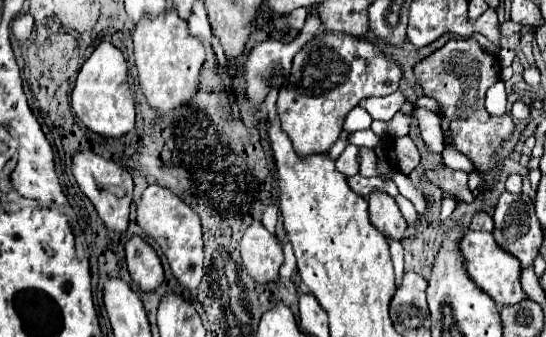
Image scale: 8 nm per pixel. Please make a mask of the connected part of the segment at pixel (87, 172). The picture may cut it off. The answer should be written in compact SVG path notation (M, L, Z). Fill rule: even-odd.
M80 151L72 157L72 173L82 189L82 193L92 201L92 205L96 207L100 219L104 221L104 225L120 235L126 235L128 231L128 213L130 213L130 201L132 201L132 175L116 165L114 161L102 159L100 155L96 155L94 151Z

